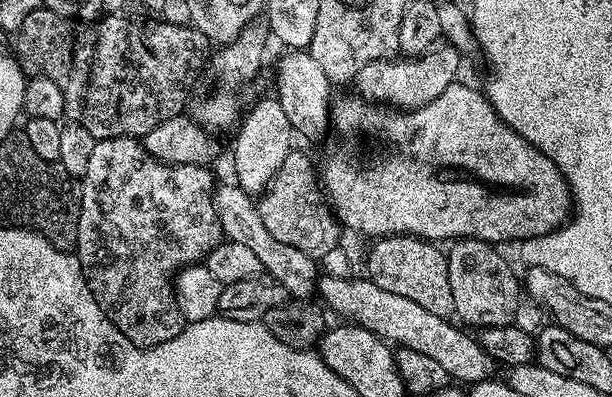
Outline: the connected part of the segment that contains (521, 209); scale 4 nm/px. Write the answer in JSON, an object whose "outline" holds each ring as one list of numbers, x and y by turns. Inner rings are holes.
{"outline":[[455,81,444,89,444,93,435,99,429,99,423,107,413,109,395,109,389,105,379,105,374,101,367,101,357,93,342,95,332,103,332,131,338,134,339,143,335,145,334,152,320,163,320,183,324,188,325,198,328,200,335,219,343,228,350,231,359,231,369,237,385,237,387,235,417,235,419,239,431,241,457,241,460,239,483,239,491,245,503,245,509,239,517,241,533,241,541,235,550,235,557,227,567,222,572,215,572,200,570,198,570,183,560,169,551,159,544,157,535,147,531,147,520,133,512,130,504,120,496,113,496,109,490,104,489,99,481,90,469,87,463,81],[366,138,366,163,361,159,362,143,358,139]]}

